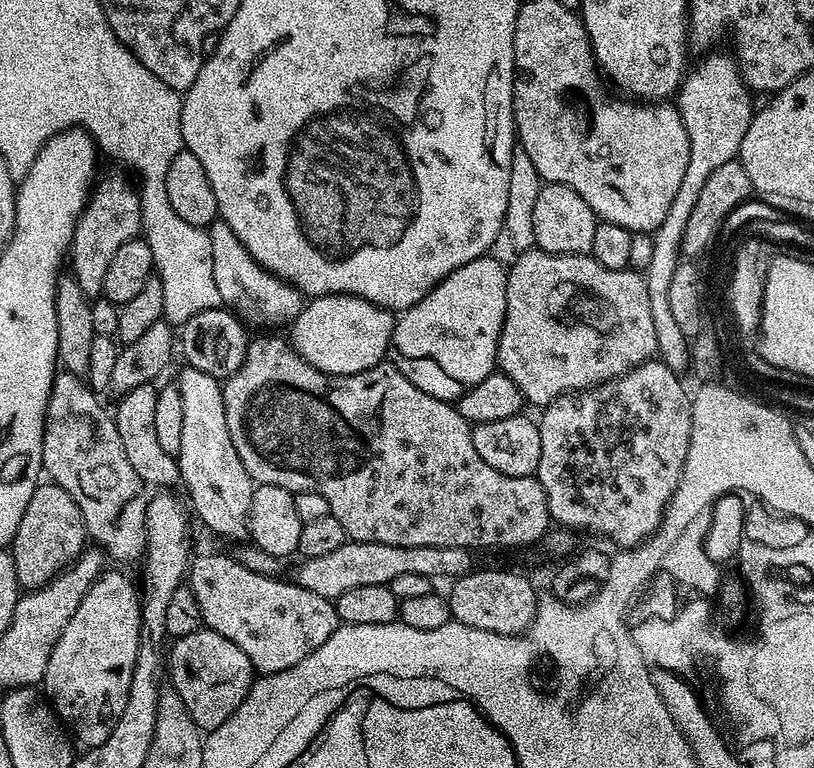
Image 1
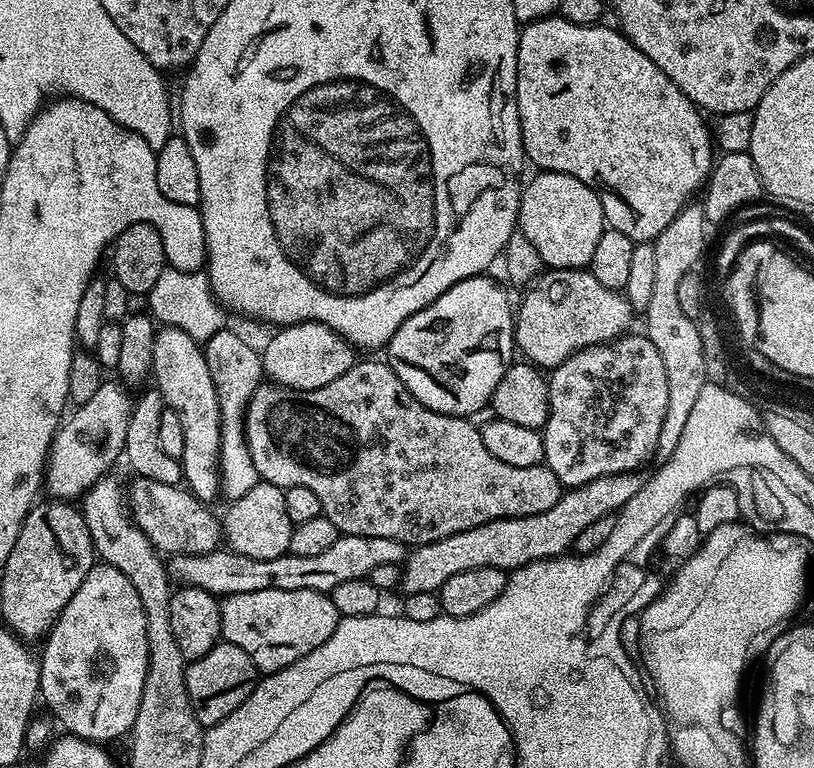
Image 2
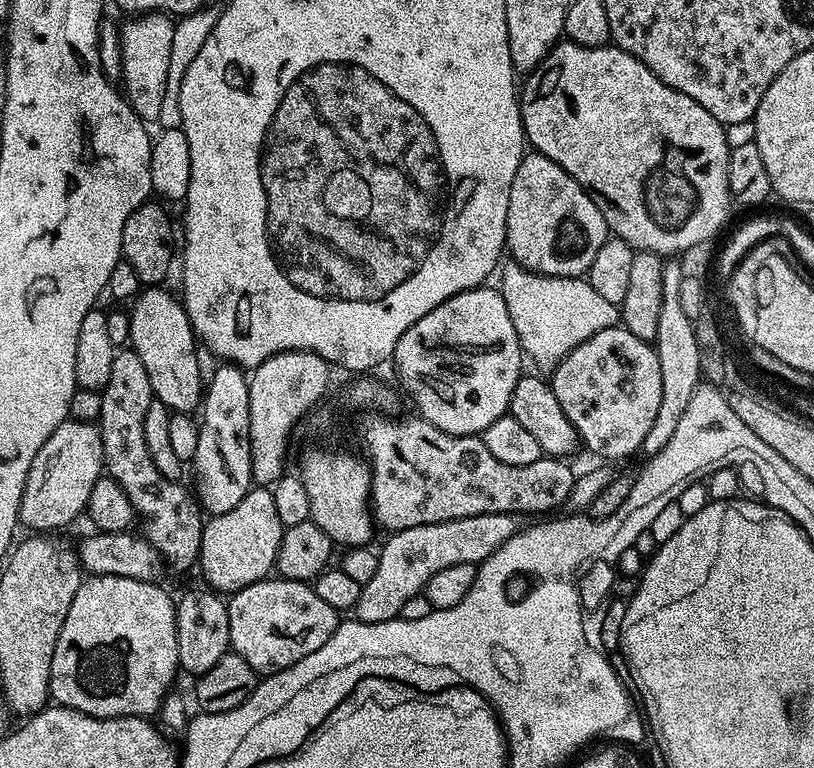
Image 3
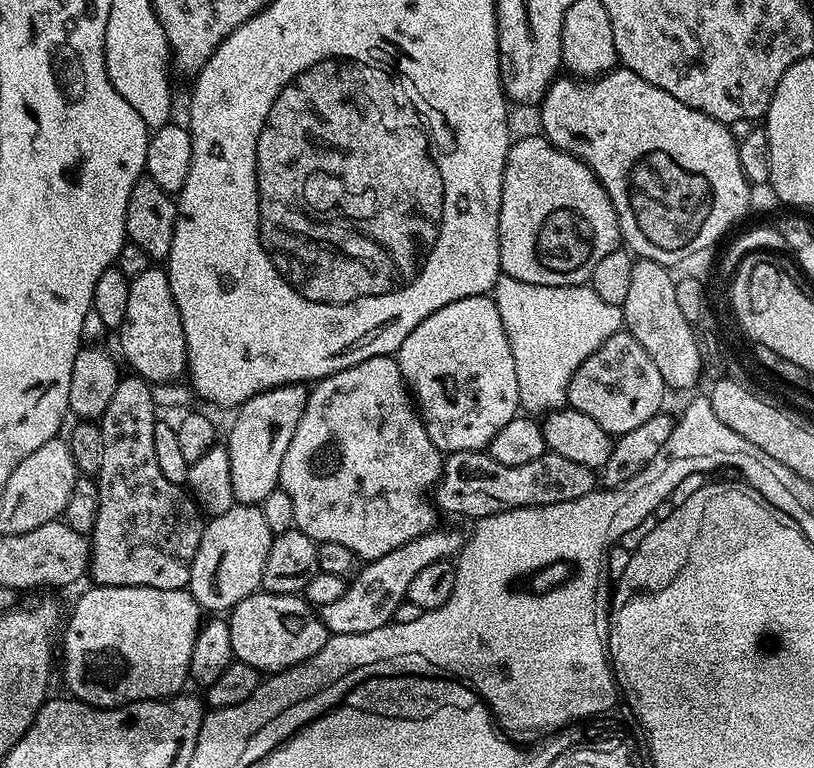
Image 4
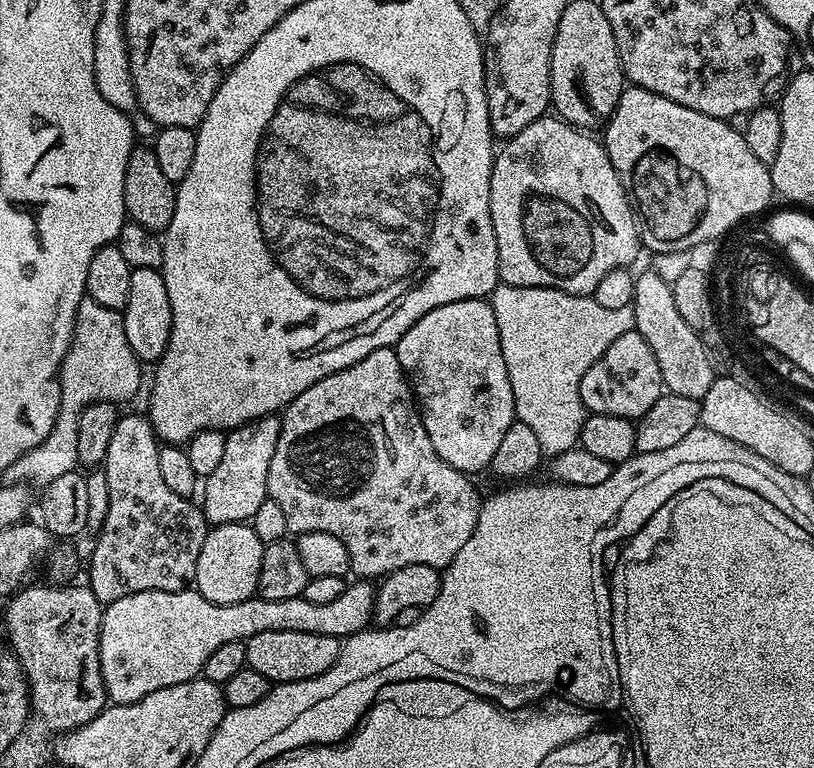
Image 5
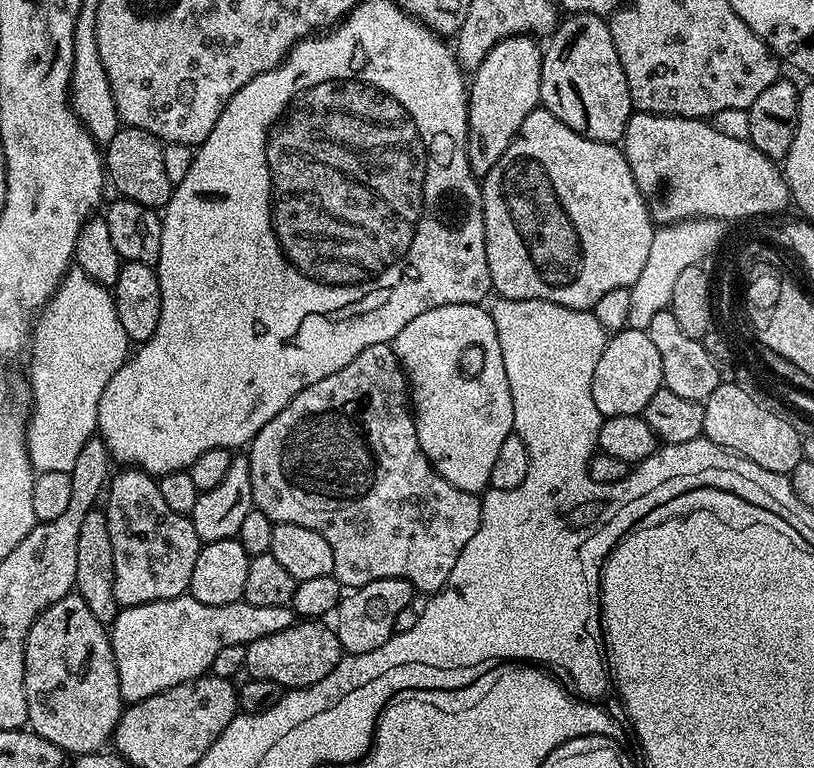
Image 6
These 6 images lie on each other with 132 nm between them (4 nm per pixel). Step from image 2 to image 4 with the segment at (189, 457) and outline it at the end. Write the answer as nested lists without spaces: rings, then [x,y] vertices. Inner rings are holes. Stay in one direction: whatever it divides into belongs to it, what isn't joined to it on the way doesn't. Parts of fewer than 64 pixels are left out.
[[[150,266],[142,274],[131,277],[130,299],[126,302],[126,318],[118,330],[123,363],[129,364],[135,375],[151,385],[171,384],[179,381],[188,371],[186,334],[182,330],[182,318],[170,294],[167,271],[160,266]]]

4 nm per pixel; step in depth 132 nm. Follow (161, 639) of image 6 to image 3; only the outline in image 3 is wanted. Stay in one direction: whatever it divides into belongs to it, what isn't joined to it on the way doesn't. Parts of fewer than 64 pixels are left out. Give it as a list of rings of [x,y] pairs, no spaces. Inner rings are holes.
[[[511,512],[506,514],[478,514],[470,518],[458,518],[450,522],[410,526],[401,532],[391,533],[387,537],[388,541],[385,542],[384,548],[379,549],[378,574],[374,574],[374,578],[370,578],[370,582],[360,585],[358,602],[354,609],[355,619],[367,624],[377,624],[378,622],[397,619],[402,606],[406,606],[406,602],[410,598],[421,595],[426,582],[430,582],[430,578],[434,578],[434,574],[438,574],[438,570],[446,570],[446,566],[462,566],[463,564],[478,566],[486,558],[490,558],[490,554],[494,554],[494,550],[498,550],[498,546],[502,546],[502,542],[506,542],[517,532],[518,523],[516,524],[516,520],[517,517]],[[88,576],[81,579],[78,594],[74,594],[74,602],[70,602],[70,611],[66,613],[66,622],[62,622],[62,634],[58,634],[58,642],[54,646],[54,658],[50,662],[51,699],[61,708],[73,708],[98,718],[114,718],[115,716],[142,716],[152,718],[160,711],[164,699],[173,691],[172,679],[181,671],[178,658],[178,630],[176,629],[176,600],[168,597],[168,592],[159,583],[151,584],[134,578],[121,576]]]

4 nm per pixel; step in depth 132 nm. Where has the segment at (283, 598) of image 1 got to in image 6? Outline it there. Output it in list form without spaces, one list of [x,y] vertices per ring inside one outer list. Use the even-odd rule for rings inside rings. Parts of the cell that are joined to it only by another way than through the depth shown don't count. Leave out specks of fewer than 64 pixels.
[[[315,620],[294,622],[286,630],[278,630],[278,634],[247,641],[244,663],[247,675],[254,680],[278,682],[285,690],[309,688],[314,682],[322,682],[342,659],[335,627],[327,628],[324,624],[327,623]]]

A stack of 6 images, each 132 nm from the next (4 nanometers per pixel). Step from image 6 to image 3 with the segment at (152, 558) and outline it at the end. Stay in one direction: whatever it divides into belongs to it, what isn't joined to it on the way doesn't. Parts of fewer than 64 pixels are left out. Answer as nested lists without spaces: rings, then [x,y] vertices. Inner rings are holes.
[[[117,351],[114,367],[110,370],[110,382],[106,382],[100,397],[102,410],[98,427],[104,447],[107,475],[113,476],[122,486],[137,517],[143,520],[144,516],[142,536],[160,551],[165,565],[169,569],[188,568],[191,564],[193,567],[200,558],[206,520],[196,496],[188,488],[184,489],[183,483],[167,480],[158,470],[158,466],[154,466],[150,450],[146,450],[144,423],[146,410],[150,410],[154,397],[150,386],[150,374],[146,374],[146,366],[142,366],[142,358],[136,352]]]

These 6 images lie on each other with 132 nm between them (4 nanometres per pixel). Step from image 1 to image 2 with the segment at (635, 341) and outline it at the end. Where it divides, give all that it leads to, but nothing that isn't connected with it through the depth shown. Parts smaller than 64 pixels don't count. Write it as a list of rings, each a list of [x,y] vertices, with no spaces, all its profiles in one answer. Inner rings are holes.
[[[548,268],[541,271],[540,275],[523,289],[524,297],[521,298],[520,304],[518,300],[518,307],[514,312],[514,344],[520,352],[525,361],[530,364],[535,364],[541,370],[551,370],[557,368],[562,362],[566,362],[566,358],[570,358],[574,353],[580,352],[583,348],[589,348],[595,344],[607,344],[609,340],[616,340],[619,336],[625,335],[629,331],[628,323],[631,322],[632,316],[634,317],[634,309],[628,303],[623,291],[615,292],[606,286],[602,286],[602,282],[598,282],[598,278],[594,278],[594,274],[583,268]]]

